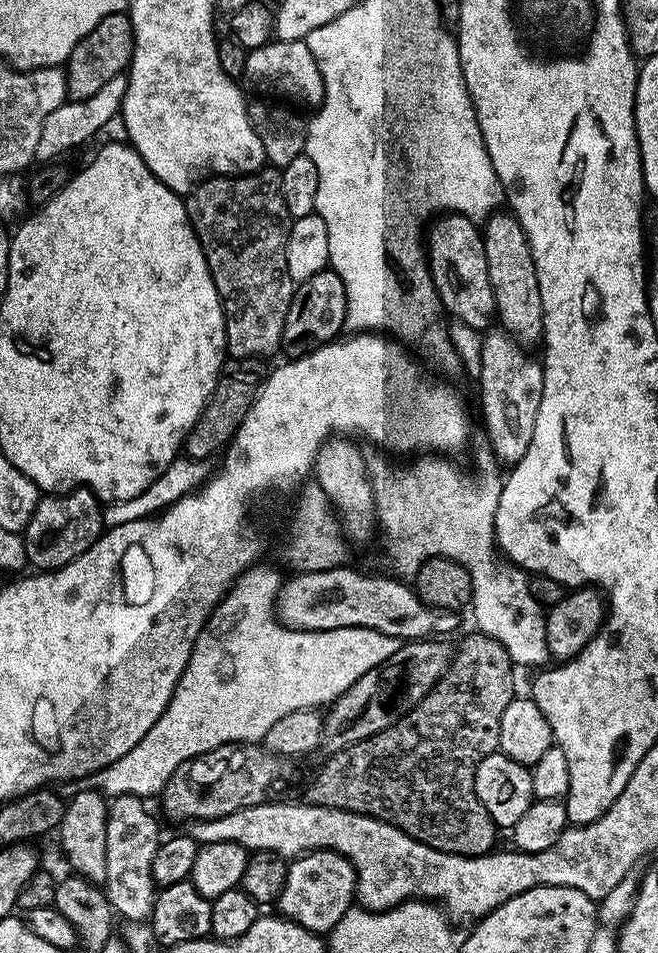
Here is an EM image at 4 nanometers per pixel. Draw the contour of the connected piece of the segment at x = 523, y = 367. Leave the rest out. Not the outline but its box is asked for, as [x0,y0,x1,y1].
[480,331,544,466]

